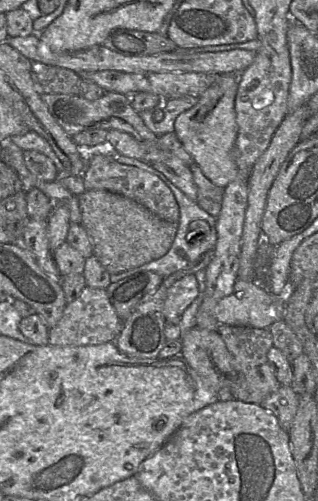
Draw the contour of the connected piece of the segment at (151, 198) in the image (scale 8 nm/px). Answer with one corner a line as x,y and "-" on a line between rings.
95,154
82,174
85,190
105,190
132,199
160,219
178,223
180,212
172,191
157,176
137,167
120,164
111,155

